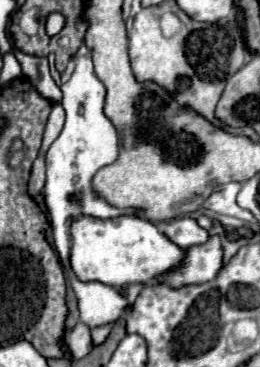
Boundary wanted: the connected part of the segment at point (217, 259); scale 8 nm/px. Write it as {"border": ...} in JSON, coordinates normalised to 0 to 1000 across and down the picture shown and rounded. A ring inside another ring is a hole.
{"border":[[[815,643],[792,665],[708,676],[700,714],[677,730],[615,747],[600,763],[685,790],[723,774],[777,774],[815,763],[831,741],[846,741],[846,730],[854,730],[854,670],[846,649]]]}

